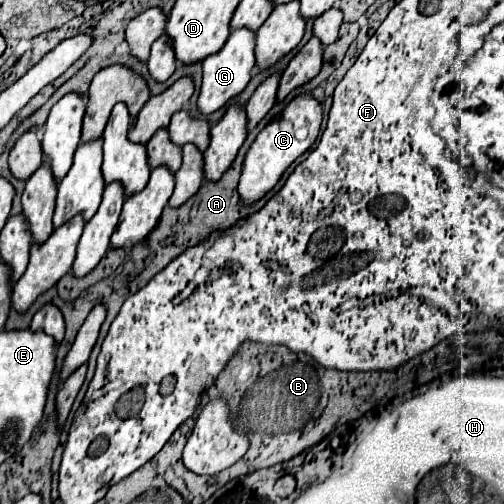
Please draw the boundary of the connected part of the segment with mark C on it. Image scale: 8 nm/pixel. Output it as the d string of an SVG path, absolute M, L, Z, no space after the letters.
M304 94L304 96L294 98L294 102L290 102L284 108L282 116L272 120L258 134L258 138L254 140L254 144L250 146L250 150L246 154L242 178L238 184L238 194L240 194L242 206L252 206L278 184L278 180L286 172L286 168L316 142L320 124L322 124L322 106L312 98L312 94Z

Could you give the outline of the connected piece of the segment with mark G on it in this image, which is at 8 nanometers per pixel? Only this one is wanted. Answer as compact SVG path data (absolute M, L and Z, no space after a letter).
M248 28L234 30L230 34L230 38L226 40L224 48L220 52L208 56L208 60L202 62L202 88L200 88L200 96L198 96L200 114L208 116L208 114L220 110L224 104L228 104L232 98L236 98L246 88L246 84L252 78L252 68L256 64L254 40L256 40L256 34L252 34Z

